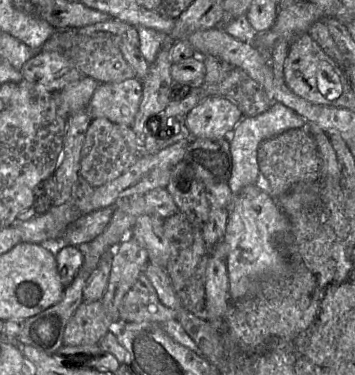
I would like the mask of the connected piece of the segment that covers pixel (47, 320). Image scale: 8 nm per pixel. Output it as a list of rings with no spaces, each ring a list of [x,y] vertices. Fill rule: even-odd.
[[[81,269],[64,289],[59,302],[27,318],[18,335],[19,341],[47,354],[54,354],[63,344],[66,325],[77,307],[83,302],[83,289],[94,270]]]

